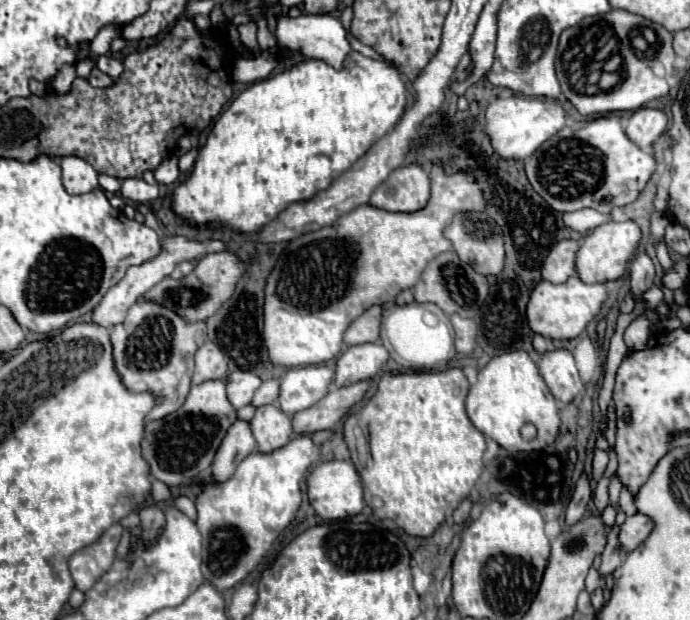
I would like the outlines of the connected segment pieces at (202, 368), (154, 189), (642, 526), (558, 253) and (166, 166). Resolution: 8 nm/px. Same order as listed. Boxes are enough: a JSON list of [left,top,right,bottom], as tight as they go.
[[192,342,228,384],[120,178,158,202],[620,512,654,552],[542,240,580,284],[154,156,180,184]]

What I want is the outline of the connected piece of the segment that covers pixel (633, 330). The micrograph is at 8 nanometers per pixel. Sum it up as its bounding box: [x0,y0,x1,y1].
[624,314,650,350]

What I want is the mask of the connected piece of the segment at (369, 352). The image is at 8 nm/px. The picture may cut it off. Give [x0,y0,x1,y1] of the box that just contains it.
[334,344,388,386]

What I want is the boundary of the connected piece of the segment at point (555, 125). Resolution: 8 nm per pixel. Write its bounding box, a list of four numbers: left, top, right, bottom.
[486,96,568,160]

